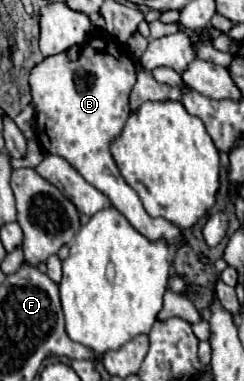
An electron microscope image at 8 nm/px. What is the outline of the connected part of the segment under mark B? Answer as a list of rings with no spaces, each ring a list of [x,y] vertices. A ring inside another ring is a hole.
[[[94,33],[82,47],[76,59],[70,59],[66,51],[60,55],[48,55],[36,63],[30,71],[28,85],[36,111],[36,137],[44,151],[64,157],[84,179],[104,193],[112,207],[116,207],[130,225],[144,237],[156,241],[166,239],[172,245],[182,241],[182,231],[162,217],[150,217],[142,207],[136,191],[120,175],[112,153],[110,141],[120,135],[130,115],[130,93],[136,83],[138,65],[130,51],[116,43],[110,35]]]

